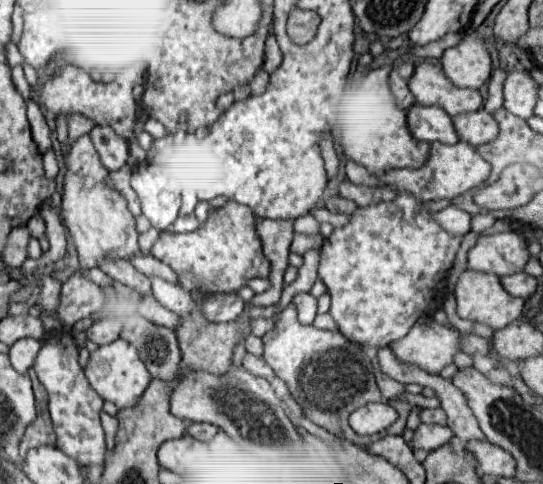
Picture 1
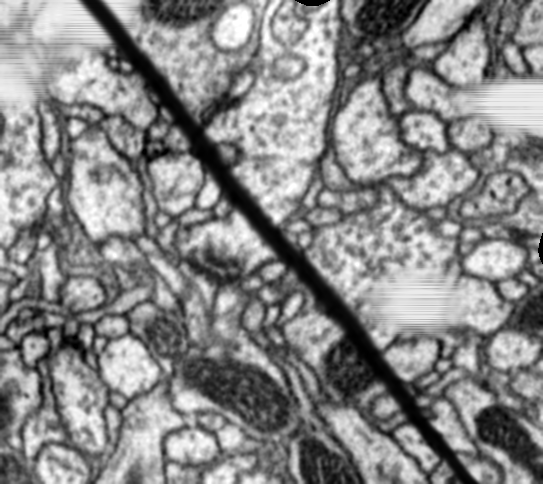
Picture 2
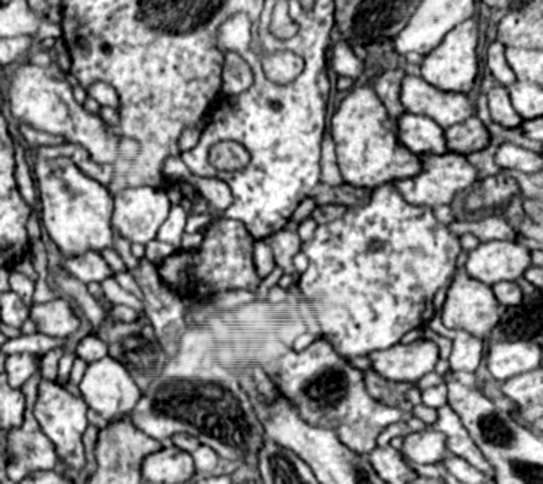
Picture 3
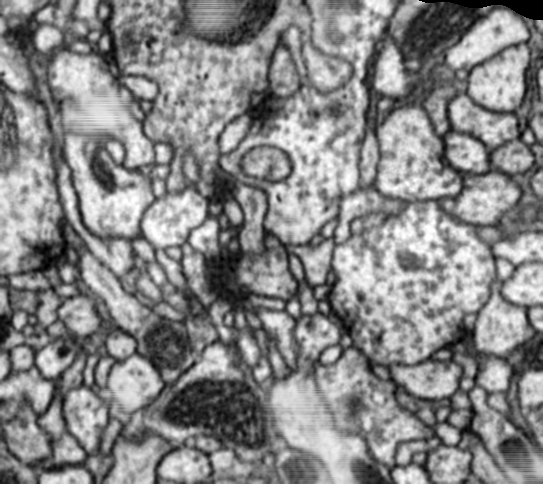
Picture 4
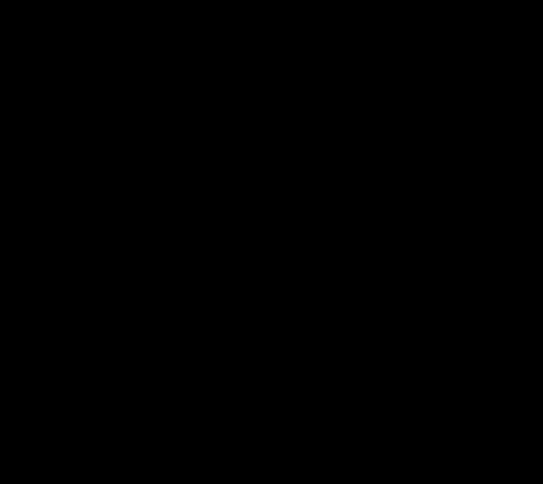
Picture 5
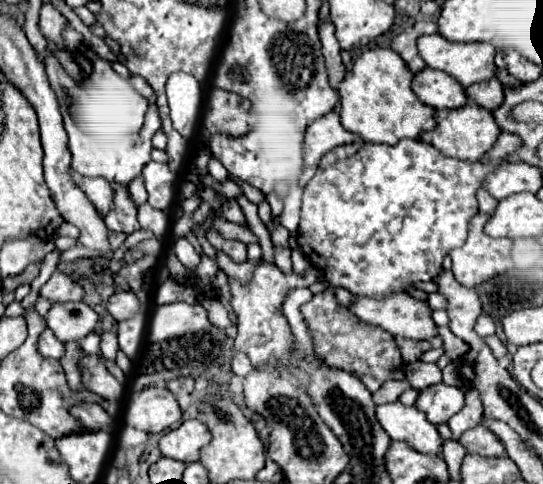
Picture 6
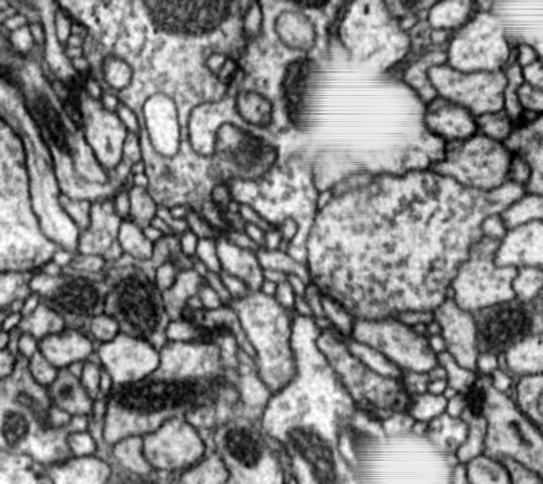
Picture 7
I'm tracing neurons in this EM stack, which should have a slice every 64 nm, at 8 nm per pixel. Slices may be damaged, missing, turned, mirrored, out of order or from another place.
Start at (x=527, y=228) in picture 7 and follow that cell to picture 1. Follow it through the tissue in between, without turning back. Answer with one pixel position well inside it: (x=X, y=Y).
(x=500, y=255)

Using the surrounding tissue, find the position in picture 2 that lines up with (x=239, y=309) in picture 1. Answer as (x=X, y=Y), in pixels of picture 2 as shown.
(x=256, y=296)

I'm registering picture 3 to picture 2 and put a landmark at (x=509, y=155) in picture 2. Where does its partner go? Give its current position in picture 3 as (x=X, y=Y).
(x=504, y=157)

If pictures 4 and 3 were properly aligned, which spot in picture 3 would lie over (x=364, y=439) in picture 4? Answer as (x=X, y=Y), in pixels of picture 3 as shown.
(x=341, y=425)

